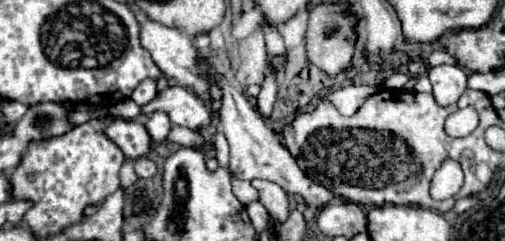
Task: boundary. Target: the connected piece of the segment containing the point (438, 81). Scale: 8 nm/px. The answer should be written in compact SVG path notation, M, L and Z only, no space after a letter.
M438 65L428 69L438 105L452 105L466 91L466 71L460 65Z

